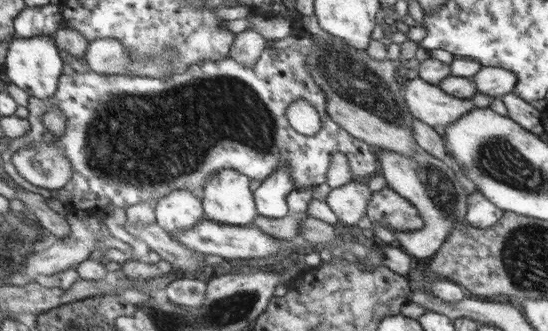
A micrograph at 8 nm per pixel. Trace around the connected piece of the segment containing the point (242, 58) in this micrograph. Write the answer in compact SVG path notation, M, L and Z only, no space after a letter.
M249 28L237 34L231 49L230 57L235 59L241 67L253 67L257 59L263 55L263 50L268 46L269 41L260 33Z

